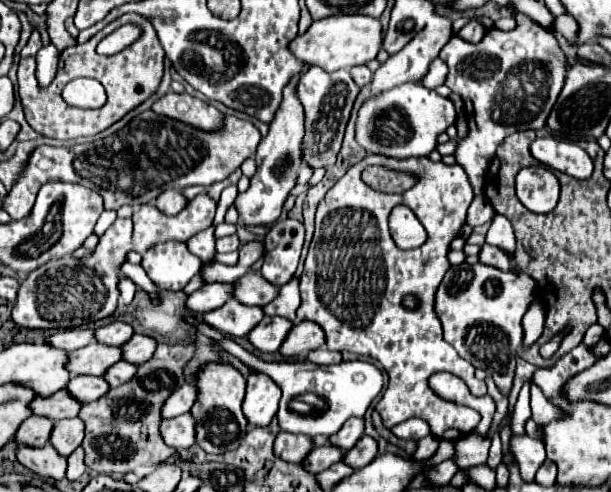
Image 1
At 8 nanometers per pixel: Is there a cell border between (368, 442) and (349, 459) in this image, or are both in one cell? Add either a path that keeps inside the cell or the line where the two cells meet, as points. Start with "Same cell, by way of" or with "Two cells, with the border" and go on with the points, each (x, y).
Same cell, by way of (362, 461)

